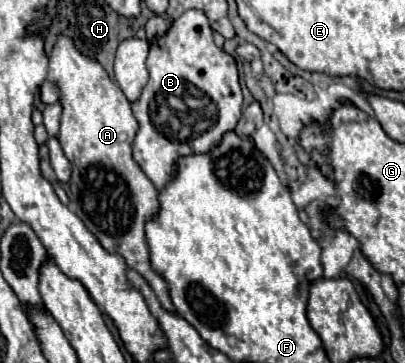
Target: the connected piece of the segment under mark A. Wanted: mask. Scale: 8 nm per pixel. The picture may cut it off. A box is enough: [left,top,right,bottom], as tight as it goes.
[48,36,176,312]

